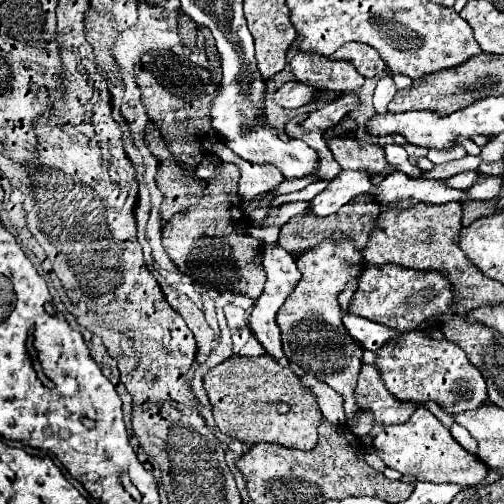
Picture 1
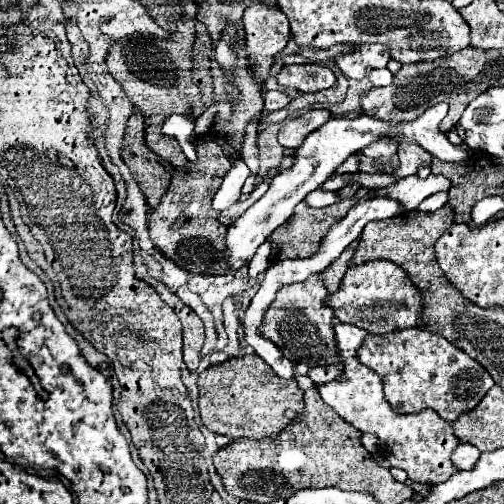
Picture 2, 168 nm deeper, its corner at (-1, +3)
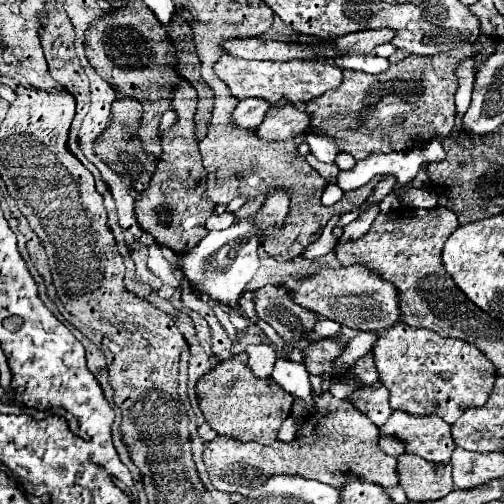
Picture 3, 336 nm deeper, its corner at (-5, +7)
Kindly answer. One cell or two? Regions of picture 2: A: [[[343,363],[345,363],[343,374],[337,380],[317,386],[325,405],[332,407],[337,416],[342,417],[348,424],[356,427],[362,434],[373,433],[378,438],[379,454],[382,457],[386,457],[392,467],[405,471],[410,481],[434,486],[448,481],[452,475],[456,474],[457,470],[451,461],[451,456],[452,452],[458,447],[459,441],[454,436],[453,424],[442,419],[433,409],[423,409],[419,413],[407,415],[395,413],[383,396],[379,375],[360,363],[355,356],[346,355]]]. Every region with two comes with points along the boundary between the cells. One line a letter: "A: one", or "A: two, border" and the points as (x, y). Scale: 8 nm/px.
A: one

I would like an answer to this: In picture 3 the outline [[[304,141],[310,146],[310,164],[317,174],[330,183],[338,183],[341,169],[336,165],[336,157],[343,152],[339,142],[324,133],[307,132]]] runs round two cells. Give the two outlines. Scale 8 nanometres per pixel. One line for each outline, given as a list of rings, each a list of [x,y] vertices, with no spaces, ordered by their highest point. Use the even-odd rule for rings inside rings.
[[[307,132],[304,141],[310,146],[310,155],[325,164],[336,163],[336,157],[343,152],[339,142],[324,133]]]
[[[314,155],[309,156],[311,167],[317,171],[317,174],[320,174],[321,177],[330,183],[338,183],[338,177],[340,175],[341,169],[337,167],[336,163],[325,164],[321,161],[316,160]]]

